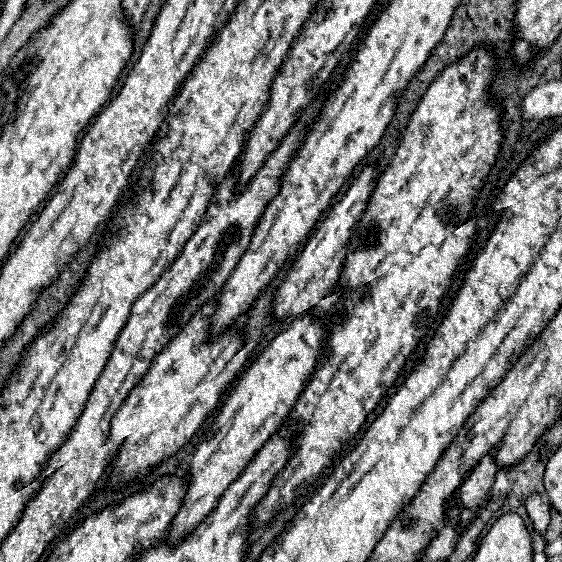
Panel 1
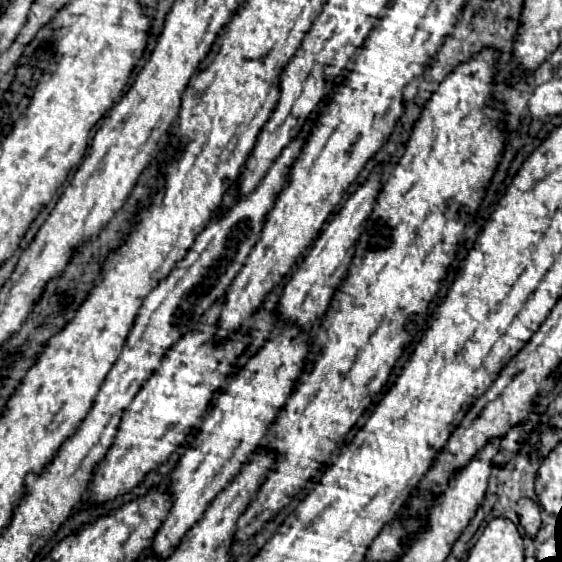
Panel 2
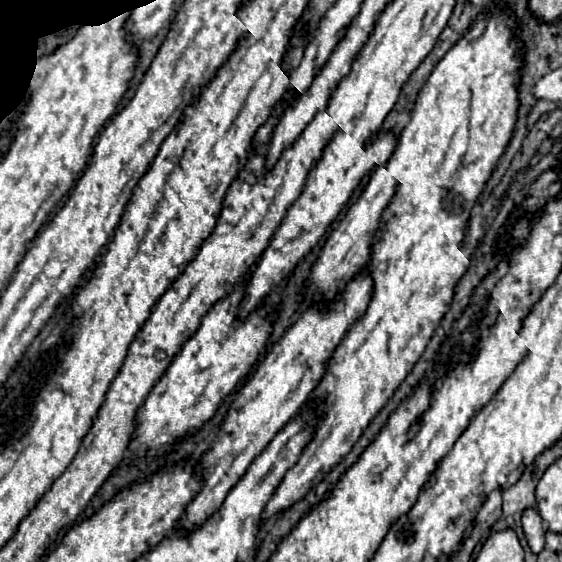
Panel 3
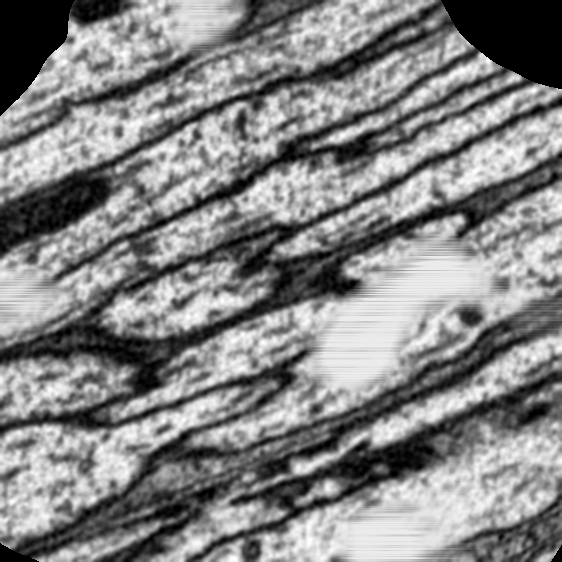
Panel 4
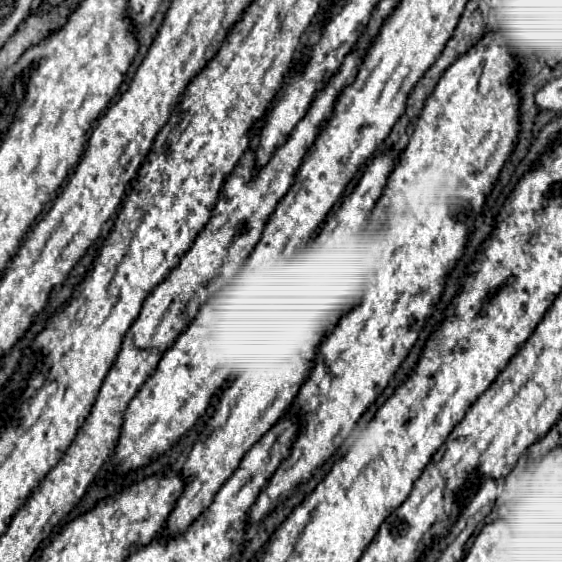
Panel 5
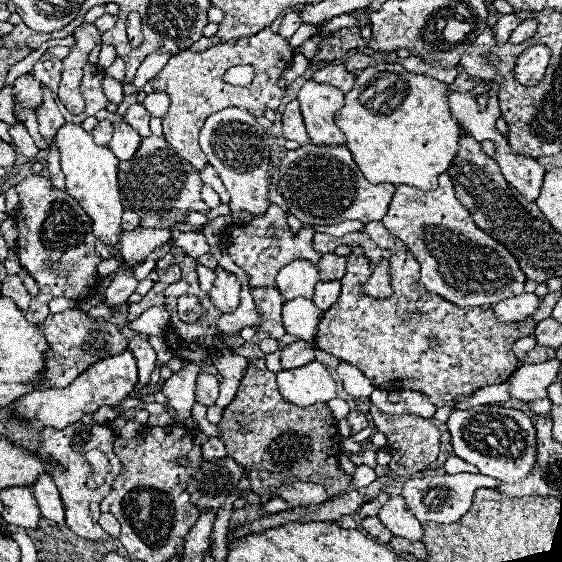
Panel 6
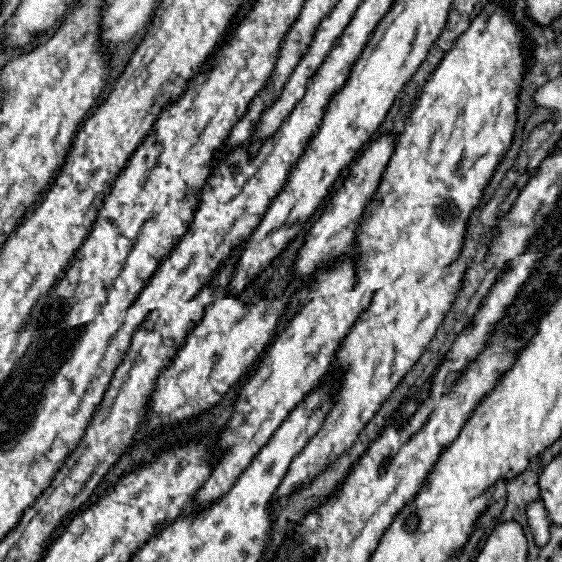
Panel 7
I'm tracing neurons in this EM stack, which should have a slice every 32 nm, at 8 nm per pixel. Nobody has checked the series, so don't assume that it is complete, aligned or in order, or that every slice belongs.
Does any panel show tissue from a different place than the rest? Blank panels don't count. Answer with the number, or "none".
6

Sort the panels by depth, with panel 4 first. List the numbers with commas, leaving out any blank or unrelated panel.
4, 7, 3, 5, 1, 2

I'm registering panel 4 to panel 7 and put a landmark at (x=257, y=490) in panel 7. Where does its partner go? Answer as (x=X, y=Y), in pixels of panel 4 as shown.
(x=138, y=440)

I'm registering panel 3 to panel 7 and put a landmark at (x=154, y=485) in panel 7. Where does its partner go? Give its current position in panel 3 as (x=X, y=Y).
(x=148, y=494)

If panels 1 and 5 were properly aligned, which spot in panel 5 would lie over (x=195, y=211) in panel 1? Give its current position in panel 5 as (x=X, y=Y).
(x=206, y=206)

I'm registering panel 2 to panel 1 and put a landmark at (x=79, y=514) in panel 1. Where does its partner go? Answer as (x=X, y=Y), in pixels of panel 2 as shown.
(x=68, y=519)

